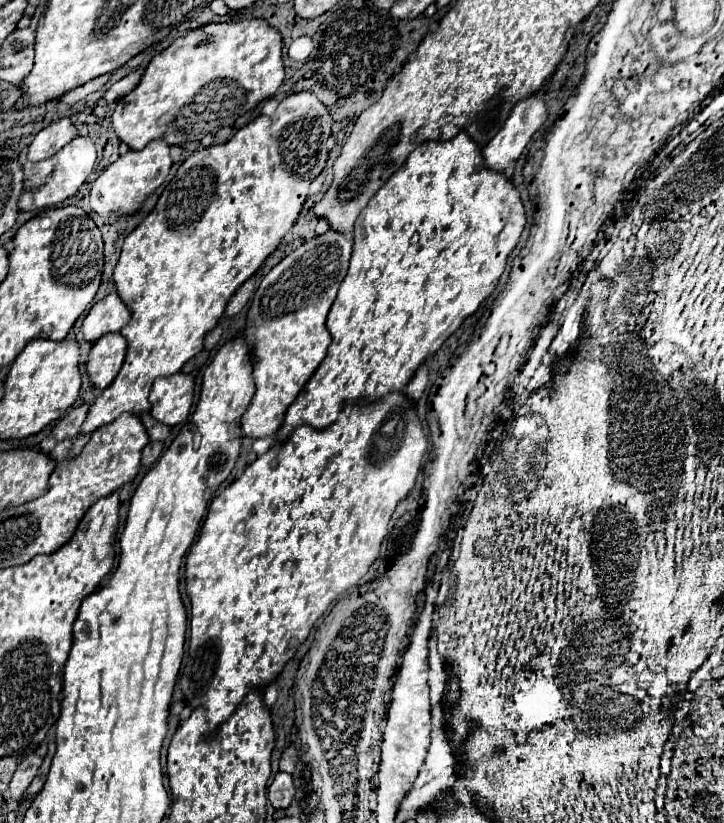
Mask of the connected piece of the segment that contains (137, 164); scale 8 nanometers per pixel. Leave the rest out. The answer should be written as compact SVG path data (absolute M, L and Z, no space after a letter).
M161 139L151 141L141 151L135 151L135 149L127 151L115 163L111 163L107 169L103 169L103 173L93 181L91 193L89 193L91 211L95 211L99 215L107 215L107 213L129 215L129 213L135 213L141 207L143 199L149 193L153 193L165 181L171 165L173 165L173 161L169 157L169 145Z

